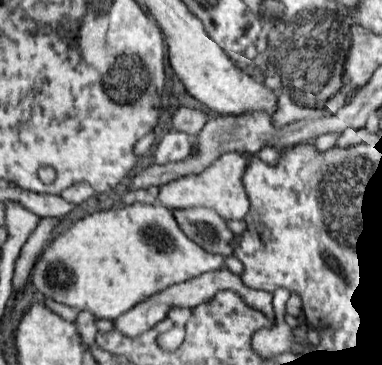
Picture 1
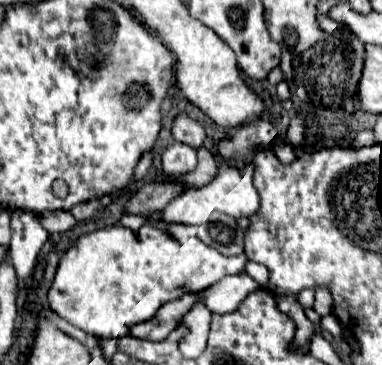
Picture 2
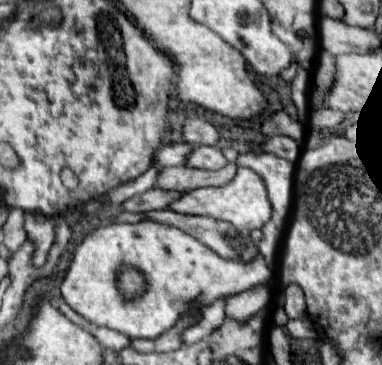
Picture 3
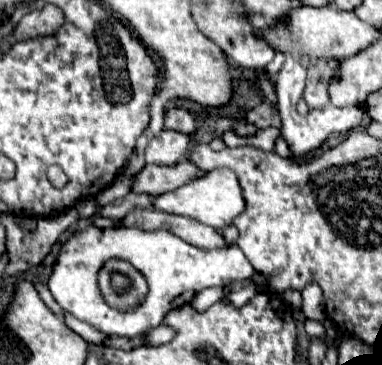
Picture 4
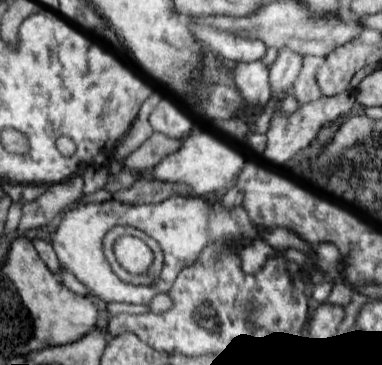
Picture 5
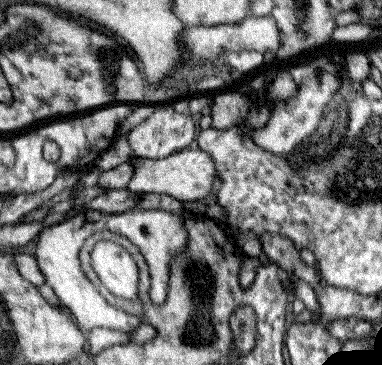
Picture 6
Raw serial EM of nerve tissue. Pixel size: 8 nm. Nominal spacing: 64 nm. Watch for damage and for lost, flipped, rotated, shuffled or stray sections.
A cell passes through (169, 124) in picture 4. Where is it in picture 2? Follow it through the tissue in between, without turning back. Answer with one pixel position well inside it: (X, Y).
(184, 130)

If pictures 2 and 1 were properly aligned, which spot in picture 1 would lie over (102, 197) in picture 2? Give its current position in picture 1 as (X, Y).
(91, 180)

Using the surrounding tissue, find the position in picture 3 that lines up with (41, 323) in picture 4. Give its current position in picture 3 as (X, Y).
(50, 324)

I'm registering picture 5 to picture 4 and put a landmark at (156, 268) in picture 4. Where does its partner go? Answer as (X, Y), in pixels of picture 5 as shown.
(165, 237)

